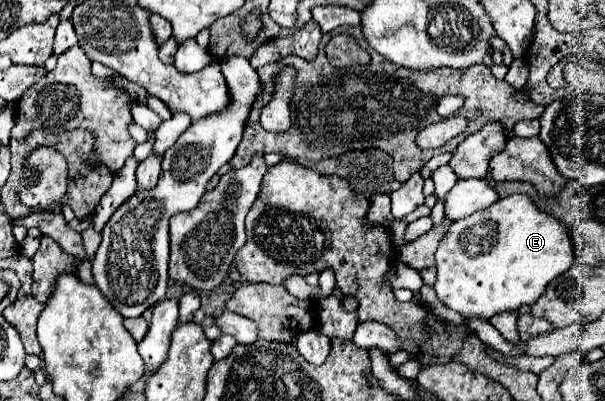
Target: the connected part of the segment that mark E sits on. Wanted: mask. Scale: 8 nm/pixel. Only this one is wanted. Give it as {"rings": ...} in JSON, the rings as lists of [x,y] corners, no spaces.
{"rings":[[[513,194],[485,210],[479,210],[467,218],[455,220],[443,236],[437,252],[437,284],[435,292],[443,304],[461,312],[465,318],[479,316],[489,320],[505,310],[519,310],[535,302],[547,284],[573,266],[577,260],[577,246],[573,232],[553,214],[539,210],[527,194]]]}

